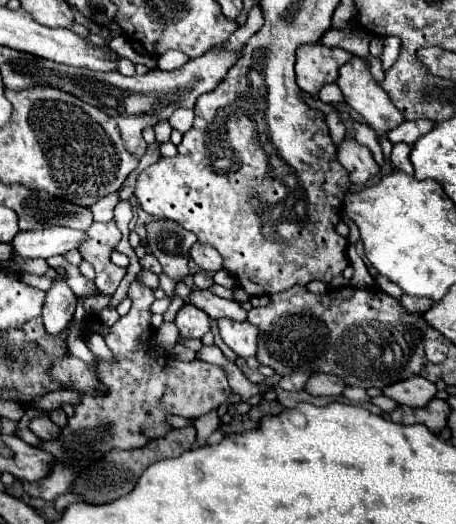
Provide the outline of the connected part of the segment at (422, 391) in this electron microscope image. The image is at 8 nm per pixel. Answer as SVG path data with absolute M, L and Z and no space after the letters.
M410 377L404 381L398 381L384 389L384 395L398 401L400 405L408 407L426 407L430 399L436 397L436 385L430 383L426 377Z

